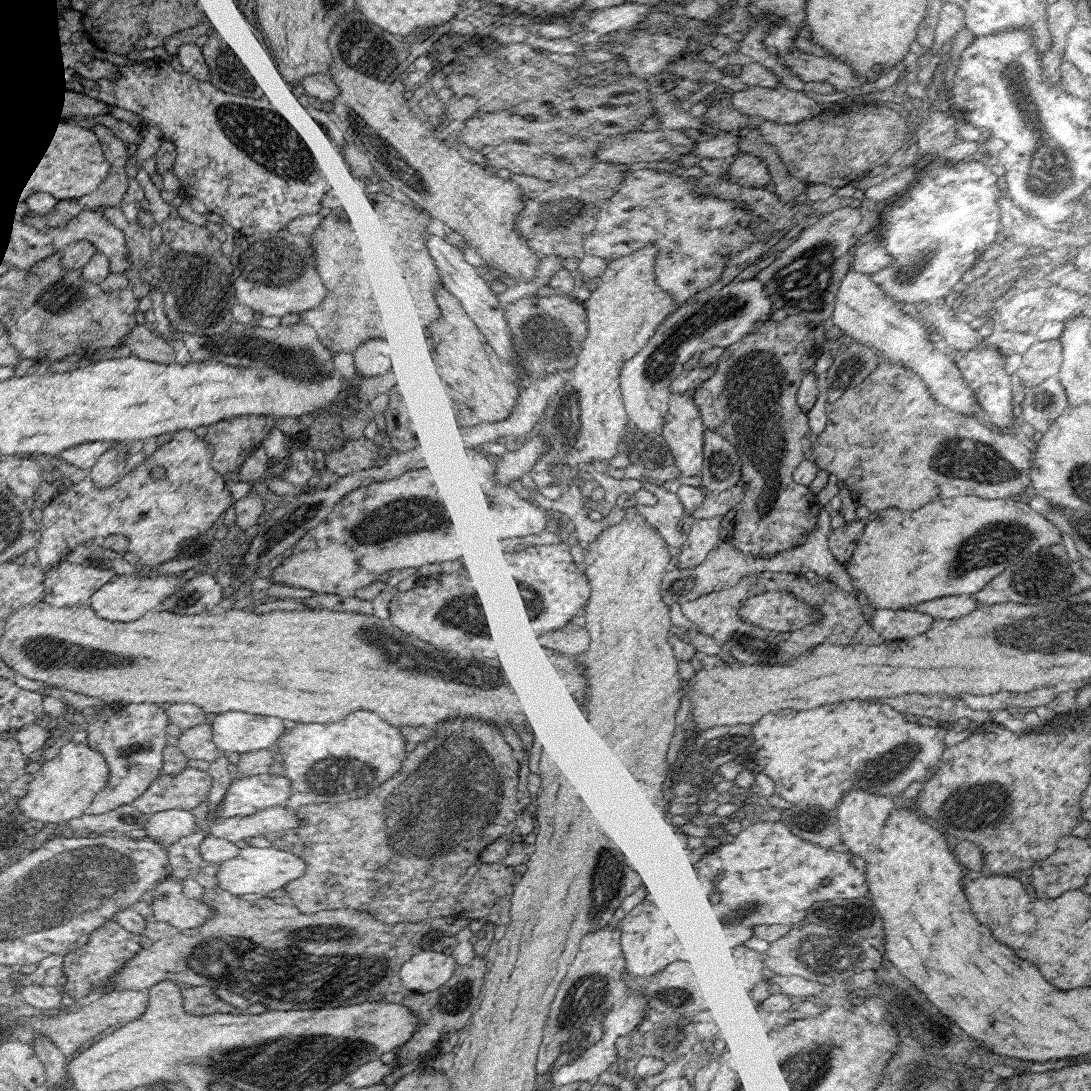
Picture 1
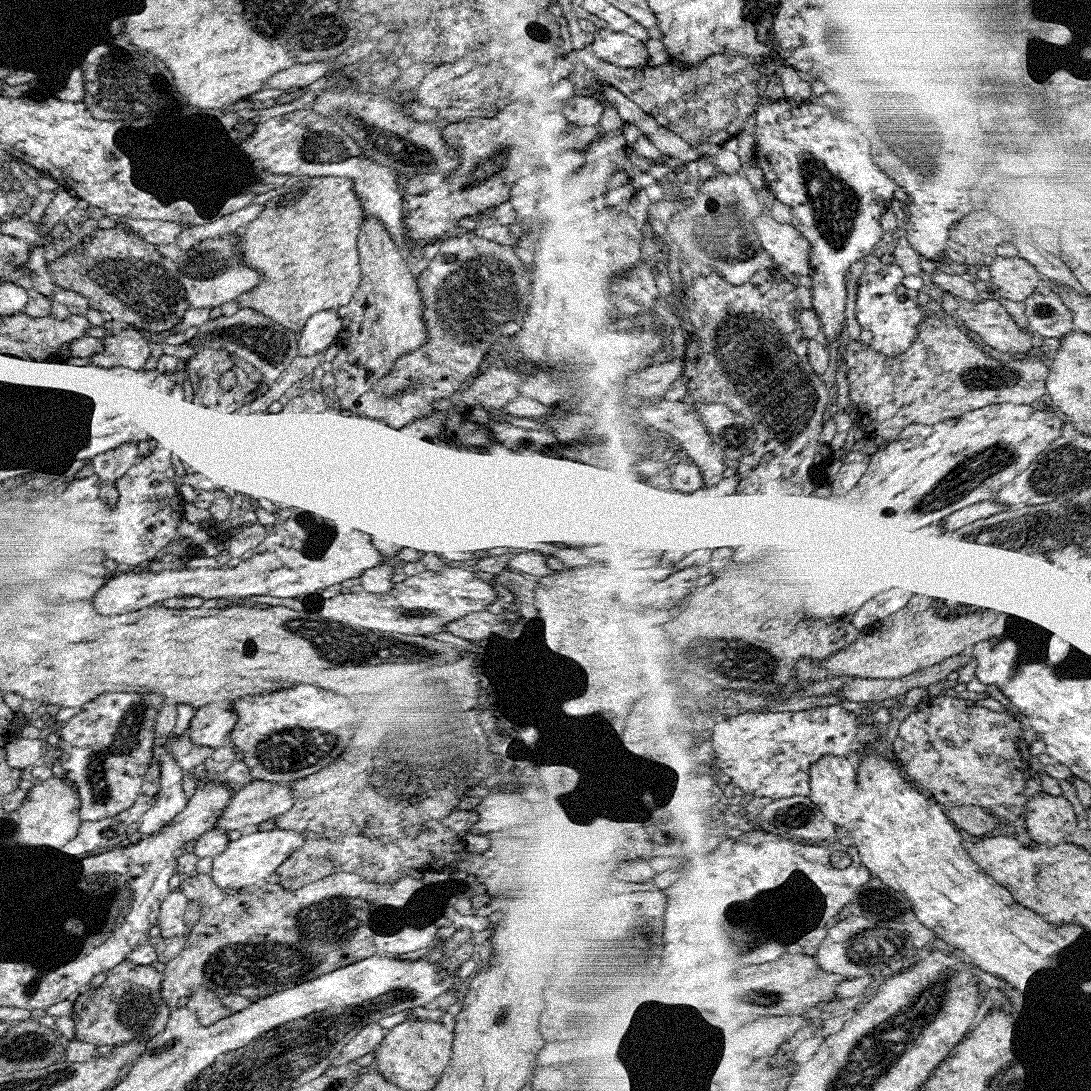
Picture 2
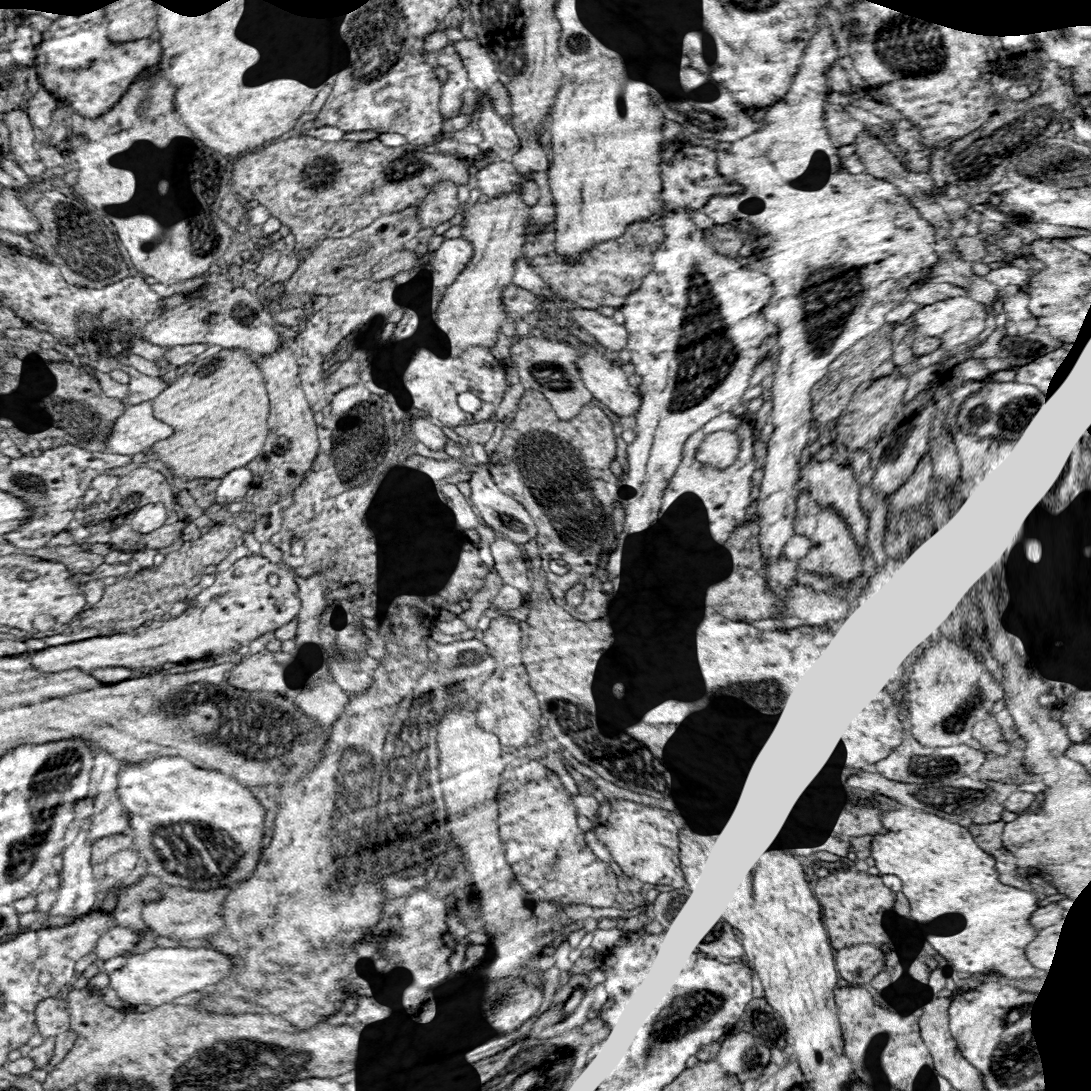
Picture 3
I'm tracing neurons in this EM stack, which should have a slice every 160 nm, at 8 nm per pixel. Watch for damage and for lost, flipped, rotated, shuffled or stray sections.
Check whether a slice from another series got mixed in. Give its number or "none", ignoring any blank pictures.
none

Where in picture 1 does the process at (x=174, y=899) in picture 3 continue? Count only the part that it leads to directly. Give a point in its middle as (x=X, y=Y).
(x=230, y=829)

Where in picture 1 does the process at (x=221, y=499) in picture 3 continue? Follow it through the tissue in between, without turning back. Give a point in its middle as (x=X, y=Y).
(x=374, y=356)

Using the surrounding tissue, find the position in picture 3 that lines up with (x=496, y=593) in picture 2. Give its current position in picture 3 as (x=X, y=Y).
(x=395, y=643)

